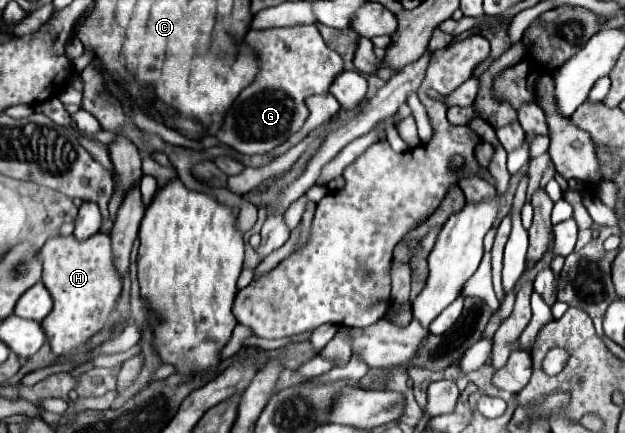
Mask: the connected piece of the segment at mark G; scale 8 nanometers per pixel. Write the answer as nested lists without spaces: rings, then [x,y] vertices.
[[[296,25],[296,27],[272,27],[272,29],[250,29],[246,39],[244,39],[252,49],[256,49],[260,53],[260,73],[254,79],[252,85],[248,85],[238,99],[234,101],[234,105],[228,109],[226,117],[224,117],[224,125],[222,131],[218,131],[218,139],[226,145],[230,145],[232,149],[244,153],[244,155],[262,155],[262,153],[270,153],[272,149],[276,149],[278,145],[286,143],[288,137],[292,137],[294,133],[298,133],[304,125],[304,121],[308,119],[310,111],[306,107],[306,97],[310,95],[318,95],[318,93],[328,93],[330,85],[334,83],[334,79],[344,71],[344,61],[342,57],[330,49],[320,31],[316,29],[316,25]]]

